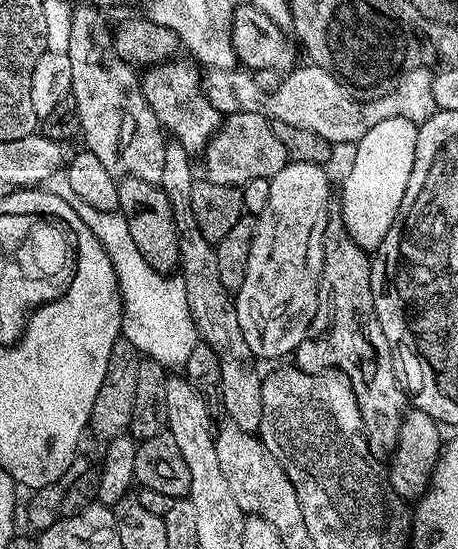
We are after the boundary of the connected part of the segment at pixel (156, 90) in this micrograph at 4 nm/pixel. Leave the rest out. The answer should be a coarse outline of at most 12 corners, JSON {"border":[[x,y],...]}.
{"border":[[191,59],[151,65],[140,89],[165,133],[200,154],[222,114]]}

